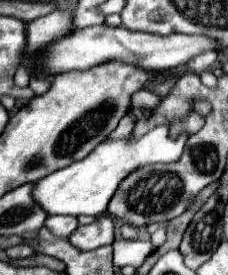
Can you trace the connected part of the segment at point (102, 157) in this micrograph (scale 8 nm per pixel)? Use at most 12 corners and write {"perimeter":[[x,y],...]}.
{"perimeter":[[168,125],[102,141],[40,179],[48,215],[102,215],[130,173],[174,163],[188,133]]}

